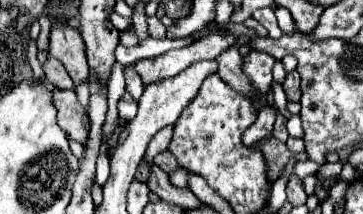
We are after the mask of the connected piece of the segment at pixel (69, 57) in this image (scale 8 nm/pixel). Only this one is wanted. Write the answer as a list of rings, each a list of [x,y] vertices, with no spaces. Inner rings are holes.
[[[59,22],[51,30],[51,44],[49,54],[53,54],[69,72],[75,88],[83,84],[89,78],[89,66],[85,56],[85,46],[81,40],[81,34],[67,24]]]

